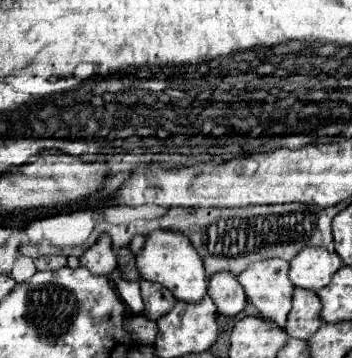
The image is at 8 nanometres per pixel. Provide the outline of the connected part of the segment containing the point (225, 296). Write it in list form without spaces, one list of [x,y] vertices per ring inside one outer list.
[[[217,273],[209,279],[209,297],[213,299],[217,313],[225,317],[235,317],[243,311],[247,297],[233,273]]]

